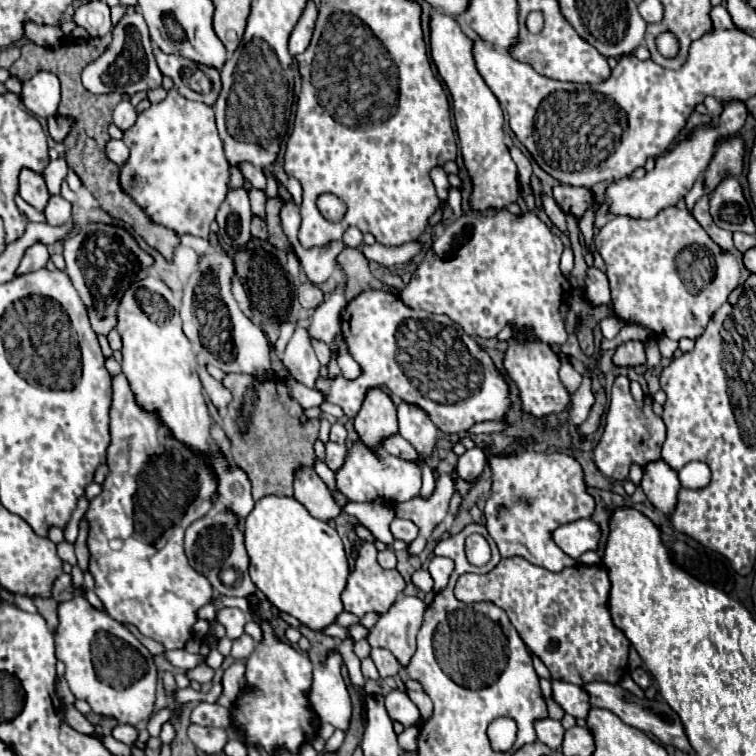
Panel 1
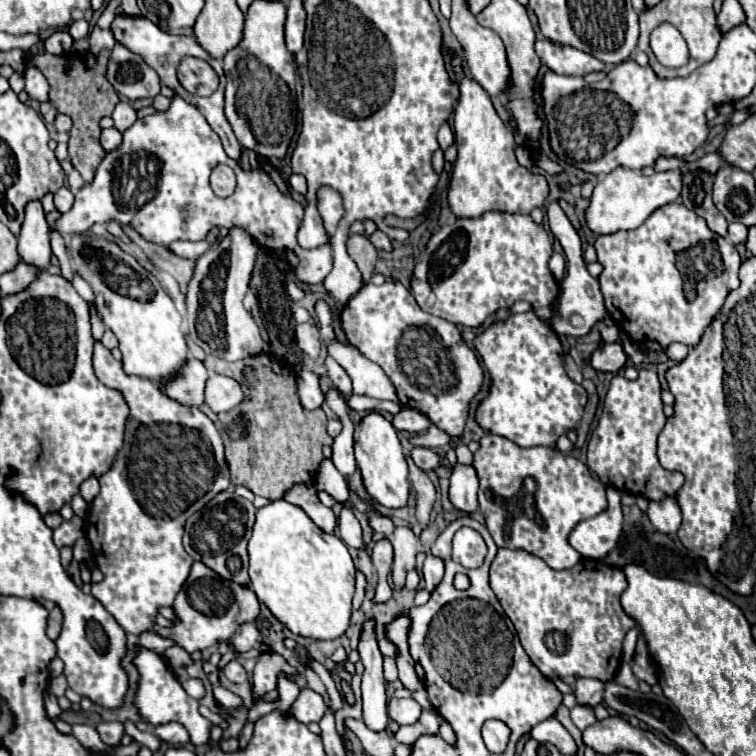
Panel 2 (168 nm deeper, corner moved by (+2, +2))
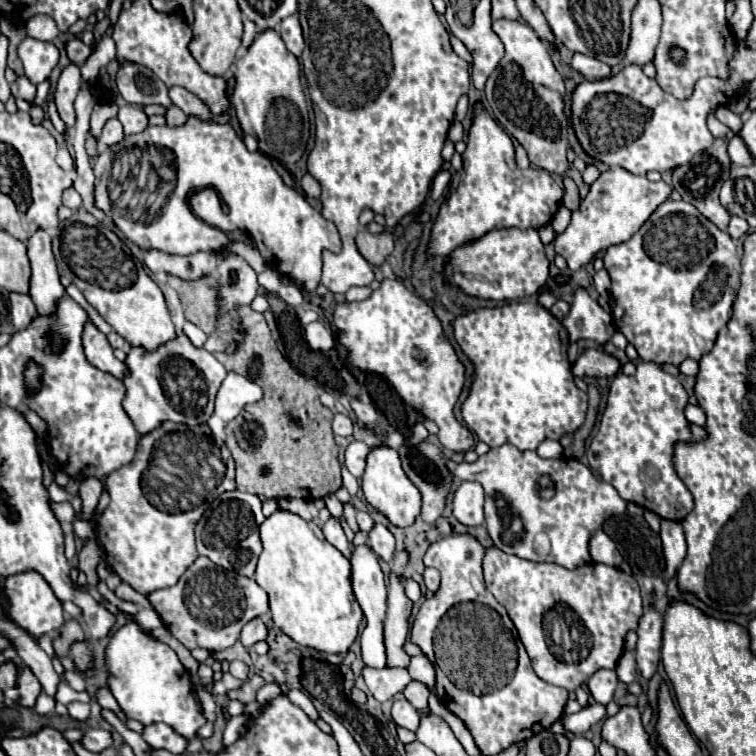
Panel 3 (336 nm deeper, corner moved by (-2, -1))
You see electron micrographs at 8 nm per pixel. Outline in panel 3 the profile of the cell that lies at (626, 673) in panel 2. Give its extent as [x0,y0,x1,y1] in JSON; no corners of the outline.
[617,650,637,684]

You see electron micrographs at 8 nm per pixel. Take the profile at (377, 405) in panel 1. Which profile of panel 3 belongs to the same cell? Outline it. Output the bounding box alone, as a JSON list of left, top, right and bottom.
[363,448,421,528]

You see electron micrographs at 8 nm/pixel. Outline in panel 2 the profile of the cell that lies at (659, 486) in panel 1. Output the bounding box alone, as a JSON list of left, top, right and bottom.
[647,495,681,533]

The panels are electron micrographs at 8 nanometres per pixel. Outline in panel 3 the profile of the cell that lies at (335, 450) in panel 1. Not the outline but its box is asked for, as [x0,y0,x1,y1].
[345,442,369,478]

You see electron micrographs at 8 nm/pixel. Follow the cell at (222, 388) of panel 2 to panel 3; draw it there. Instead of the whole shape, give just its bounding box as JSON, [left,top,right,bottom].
[215,372,263,422]

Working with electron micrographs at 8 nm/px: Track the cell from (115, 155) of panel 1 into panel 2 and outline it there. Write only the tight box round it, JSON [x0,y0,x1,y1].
[101,127,123,151]

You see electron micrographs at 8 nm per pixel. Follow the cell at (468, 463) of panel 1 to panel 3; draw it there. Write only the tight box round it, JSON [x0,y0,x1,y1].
[453,482,483,526]

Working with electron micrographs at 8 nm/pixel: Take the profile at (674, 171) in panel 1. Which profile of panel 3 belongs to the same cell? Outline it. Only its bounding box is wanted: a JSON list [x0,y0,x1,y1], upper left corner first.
[555,168,671,272]

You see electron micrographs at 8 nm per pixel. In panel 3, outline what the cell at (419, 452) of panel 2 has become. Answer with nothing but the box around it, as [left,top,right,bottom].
[447,444,627,568]

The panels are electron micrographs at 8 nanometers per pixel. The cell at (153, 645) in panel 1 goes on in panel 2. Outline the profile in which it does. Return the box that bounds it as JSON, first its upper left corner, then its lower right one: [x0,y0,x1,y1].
[164,647,191,669]

